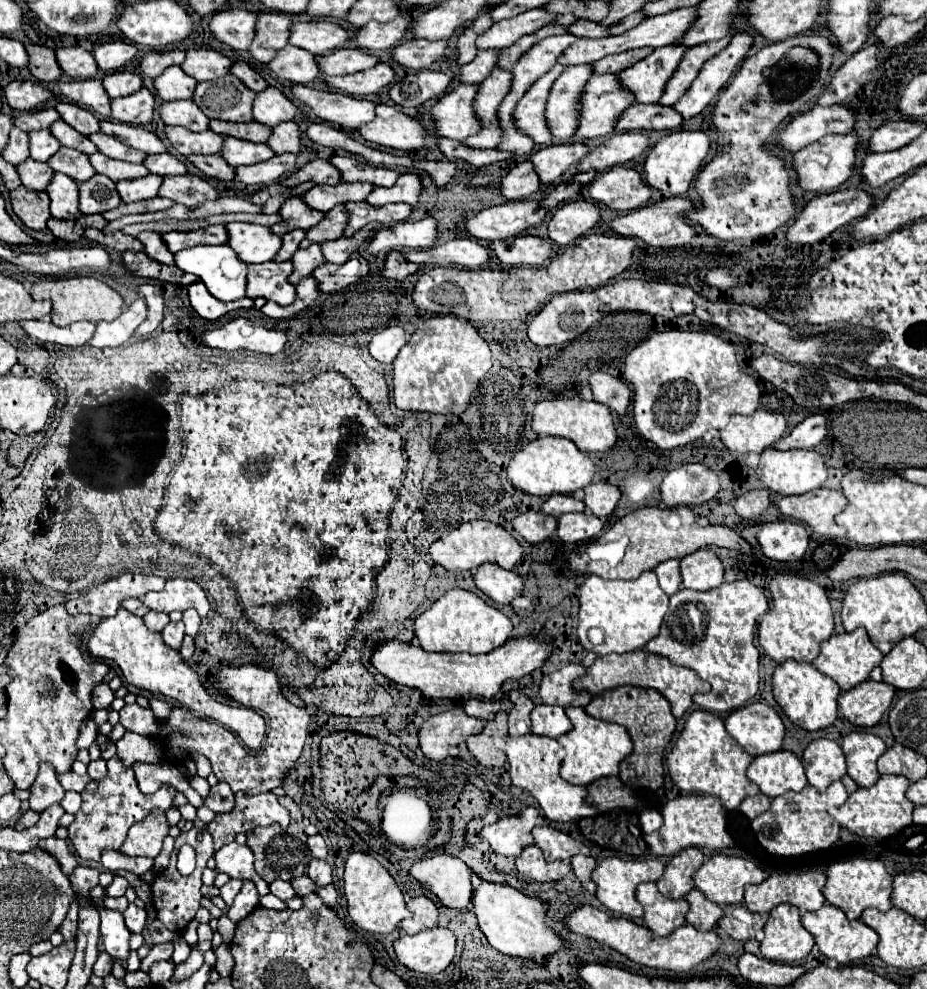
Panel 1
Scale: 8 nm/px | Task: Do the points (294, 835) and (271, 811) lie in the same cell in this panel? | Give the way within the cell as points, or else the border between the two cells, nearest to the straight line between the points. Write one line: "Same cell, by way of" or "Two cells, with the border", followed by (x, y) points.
Two cells, with the border (247, 834), (252, 829), (273, 824), (280, 825), (282, 829), (289, 827), (291, 823), (289, 811), (283, 805), (280, 805), (279, 798)

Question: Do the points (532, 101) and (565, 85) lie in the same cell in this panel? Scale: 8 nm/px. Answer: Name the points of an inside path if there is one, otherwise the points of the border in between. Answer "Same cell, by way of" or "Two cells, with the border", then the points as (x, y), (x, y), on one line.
Two cells, with the border (556, 142), (546, 125), (545, 106), (551, 86), (562, 74), (565, 67)

